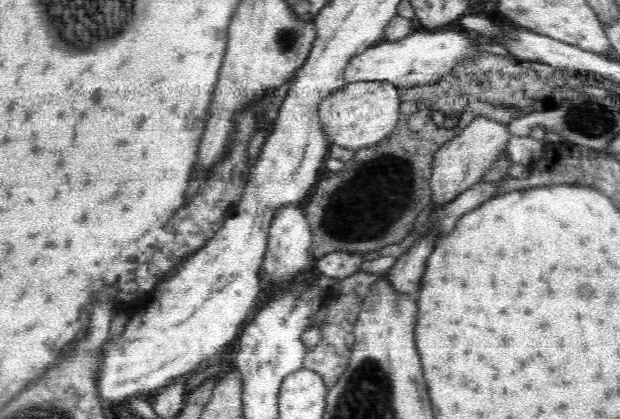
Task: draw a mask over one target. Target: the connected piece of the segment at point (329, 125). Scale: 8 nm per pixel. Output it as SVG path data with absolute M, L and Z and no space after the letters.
M354 82L347 83L333 91L322 101L319 118L323 132L329 143L341 145L346 149L370 147L396 129L402 101L397 85L390 82Z

